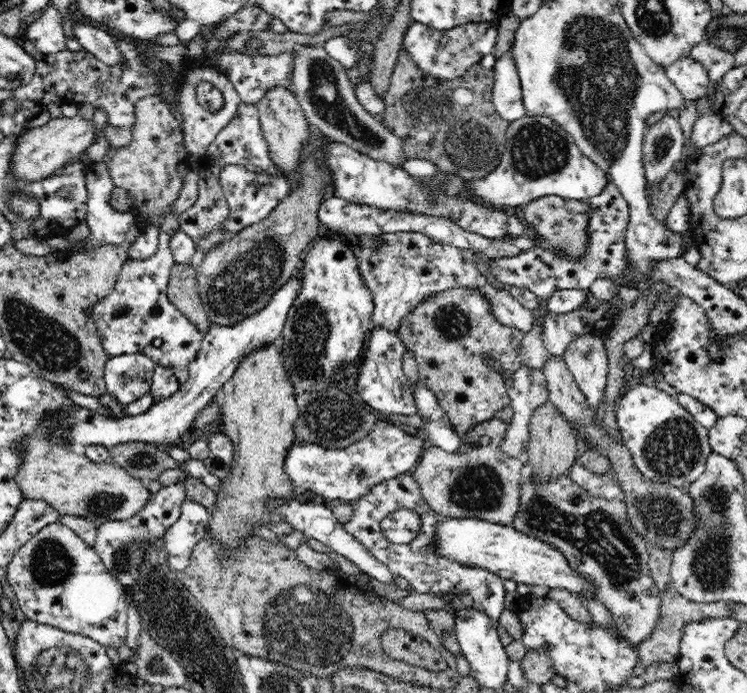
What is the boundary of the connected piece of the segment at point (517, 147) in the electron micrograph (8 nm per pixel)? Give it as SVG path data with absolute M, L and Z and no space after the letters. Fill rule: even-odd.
M527 115L510 122L506 140L499 166L490 175L470 182L472 194L496 208L514 206L519 210L522 204L552 195L588 201L610 181L604 170L582 154L574 138L550 118Z

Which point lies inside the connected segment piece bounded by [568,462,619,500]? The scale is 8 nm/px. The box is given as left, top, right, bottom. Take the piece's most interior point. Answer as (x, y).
(599, 485)

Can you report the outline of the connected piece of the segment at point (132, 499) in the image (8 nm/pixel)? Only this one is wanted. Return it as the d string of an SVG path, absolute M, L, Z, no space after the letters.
M34 437L30 440L24 440L24 464L18 469L16 481L20 485L22 493L26 499L44 499L54 510L58 510L61 516L74 515L87 518L96 525L102 522L108 522L111 519L129 519L132 518L144 505L150 500L151 493L147 489L144 480L134 478L128 474L120 465L114 462L92 462L85 454L77 454L72 449L55 446L47 440Z

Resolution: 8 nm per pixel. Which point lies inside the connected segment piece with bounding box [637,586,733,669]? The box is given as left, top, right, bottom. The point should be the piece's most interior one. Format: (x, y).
(676, 611)

